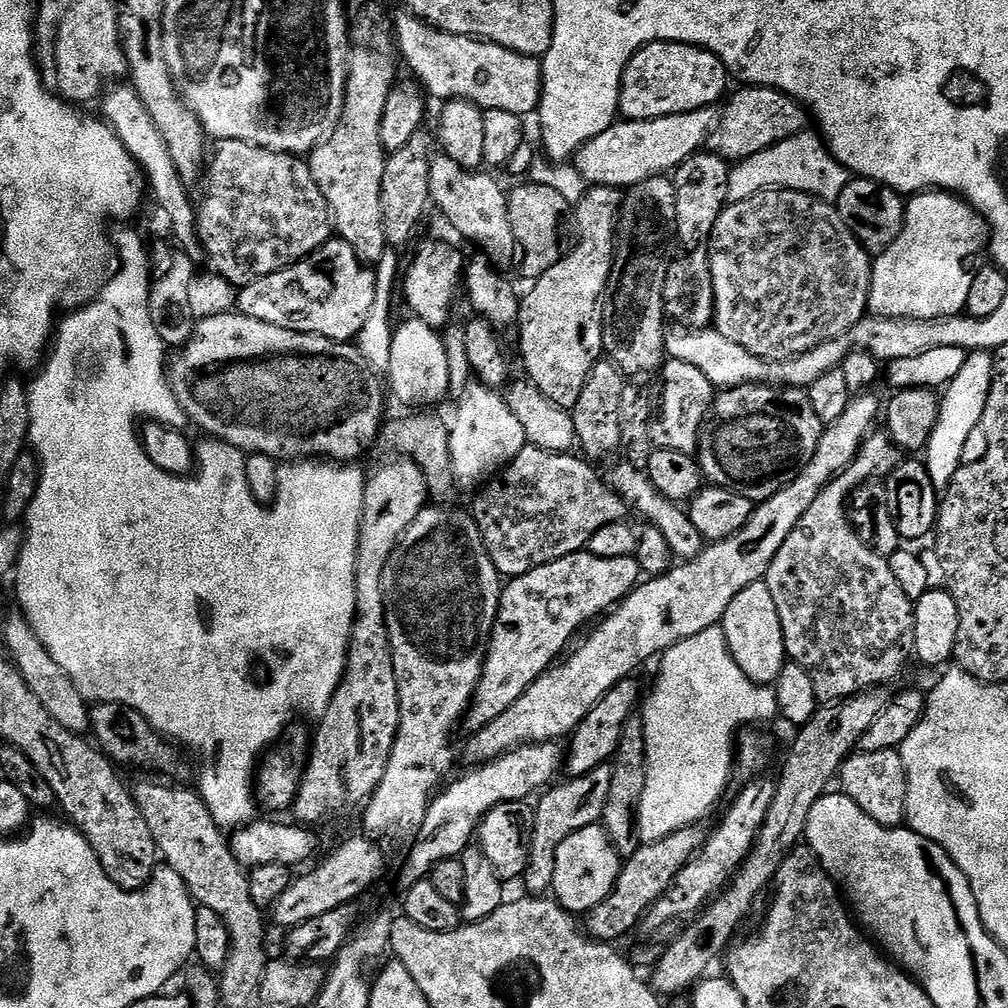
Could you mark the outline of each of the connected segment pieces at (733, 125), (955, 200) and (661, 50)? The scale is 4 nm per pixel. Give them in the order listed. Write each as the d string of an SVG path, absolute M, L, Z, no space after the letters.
M744 86L741 89L741 92L731 93L732 101L730 96L720 112L718 126L708 135L706 148L714 155L729 162L739 162L778 142L786 142L786 138L809 127L810 113L795 96L787 96L779 88Z
M929 190L917 192L907 201L904 225L886 251L875 257L872 265L872 285L868 295L868 312L874 316L903 320L941 320L943 316L958 316L964 312L974 274L983 268L990 236L983 216L961 196L950 192Z
M659 40L657 44L640 48L626 66L620 83L619 115L625 120L653 120L710 108L725 99L729 91L728 80L728 69L712 52L695 48L693 44L672 44L669 40Z

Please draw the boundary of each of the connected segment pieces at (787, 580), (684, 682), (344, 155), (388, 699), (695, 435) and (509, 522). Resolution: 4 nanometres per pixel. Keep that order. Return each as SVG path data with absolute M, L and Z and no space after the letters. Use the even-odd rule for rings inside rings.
M873 431L864 439L852 465L838 473L818 494L770 562L766 583L782 622L784 651L791 663L802 666L810 674L817 701L839 702L870 688L887 685L887 680L894 679L904 666L904 644L912 635L914 602L906 598L898 582L894 582L887 559L866 546L848 520L852 491L861 484L888 477L901 461L902 453L887 431Z
M723 627L702 630L702 634L678 642L663 652L658 663L660 673L656 676L656 685L642 704L648 773L638 827L645 844L653 844L678 830L699 825L700 819L723 798L728 779L734 776L734 741L742 726L764 726L760 724L778 716L775 691L750 682L750 678L742 674L738 662L734 662L730 654Z
M360 48L357 52L355 49L350 56L348 98L344 101L344 118L334 130L332 137L319 144L306 160L310 174L314 174L314 182L318 182L332 212L335 235L345 240L354 250L356 257L369 266L379 262L382 254L390 248L382 218L382 174L386 159L382 146L382 110L386 110L386 98L390 98L394 91L394 85L397 83L395 80L396 68L382 53L371 52L368 48Z
M396 458L393 464L384 464L376 473L367 477L360 519L360 537L356 547L356 612L352 622L352 636L348 640L348 659L344 662L344 676L330 698L326 710L318 718L320 724L314 728L310 740L310 755L306 760L304 776L296 801L291 806L290 816L301 826L317 826L327 816L340 816L351 810L355 804L363 805L376 793L376 787L386 774L386 762L394 750L394 742L400 721L400 703L396 690L396 679L392 666L392 655L388 646L388 631L384 622L384 595L382 574L390 554L400 544L410 522L418 518L420 511L429 503L428 487L424 472L415 462L407 458Z
M665 359L659 373L660 401L654 404L654 415L651 419L652 447L669 448L689 454L697 451L700 434L709 419L712 404L716 397L715 385L698 370L681 360Z
M527 446L502 472L475 493L476 501L470 505L470 511L482 534L482 542L501 577L521 576L538 566L546 566L575 552L583 552L606 522L624 522L629 519L630 509L612 489L611 483L605 477L603 480L587 459L574 455Z

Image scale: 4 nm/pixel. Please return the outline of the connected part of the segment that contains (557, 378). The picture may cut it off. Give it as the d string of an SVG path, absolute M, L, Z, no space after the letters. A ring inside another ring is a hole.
M619 188L587 189L580 209L574 212L574 232L580 235L580 241L569 247L560 261L546 274L542 274L531 285L528 293L523 293L520 302L520 356L524 359L527 379L550 402L559 408L571 410L582 394L582 386L586 386L588 375L604 350L604 299L608 294L608 276L612 272L612 258L616 251L618 225L622 211L622 192Z

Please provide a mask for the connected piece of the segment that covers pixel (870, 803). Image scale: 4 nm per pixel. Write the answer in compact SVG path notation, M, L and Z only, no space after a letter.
M895 748L877 752L857 751L840 766L838 773L839 791L851 798L856 805L874 822L883 828L899 828L905 823L906 810L906 770L902 758Z

